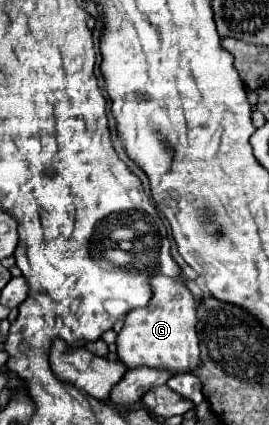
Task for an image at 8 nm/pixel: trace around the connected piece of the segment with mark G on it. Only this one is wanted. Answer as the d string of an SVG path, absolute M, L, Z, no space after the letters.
M154 275L152 279L154 297L150 299L148 307L134 309L126 315L124 327L116 337L116 355L126 369L150 367L162 369L172 375L176 373L190 373L200 365L200 347L196 335L196 311L194 311L194 297L184 287L184 279Z

